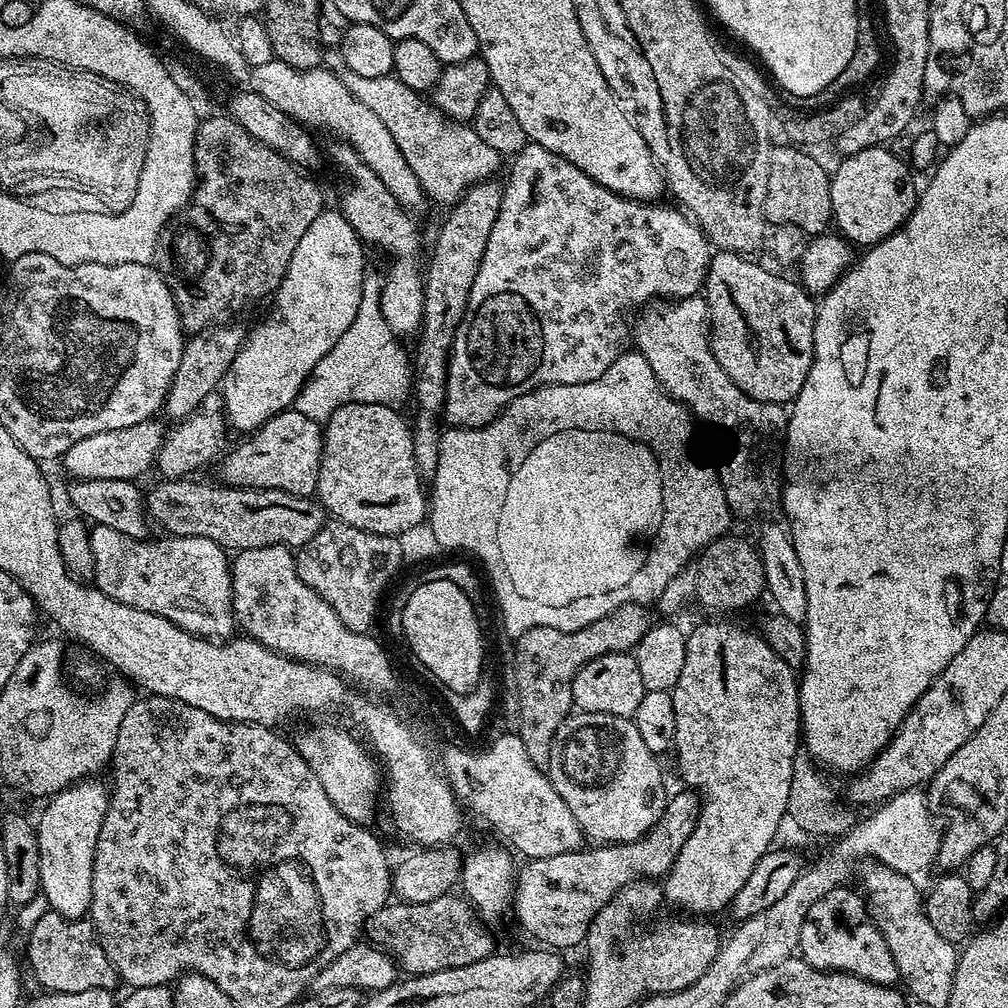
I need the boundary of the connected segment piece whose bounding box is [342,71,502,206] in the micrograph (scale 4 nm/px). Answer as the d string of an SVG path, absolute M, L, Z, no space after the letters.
M345 71L342 76L344 84L358 98L358 102L366 102L378 118L382 118L382 123L386 125L386 130L390 130L394 142L398 142L398 150L402 150L402 158L406 158L406 164L410 170L414 170L414 176L422 186L425 196L433 205L444 204L451 206L457 200L462 199L464 193L470 188L475 188L477 184L482 184L493 179L492 176L499 170L502 158L498 150L486 146L482 138L478 138L475 127L465 126L460 122L453 122L437 112L435 107L423 104L421 93L410 90L402 81L396 79L395 75L389 74L382 78L362 78L358 74Z

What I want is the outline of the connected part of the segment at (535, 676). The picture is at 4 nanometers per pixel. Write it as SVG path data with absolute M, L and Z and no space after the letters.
M623 604L606 618L582 630L563 632L550 626L538 626L515 637L516 649L512 652L510 671L516 676L520 703L518 735L522 738L522 746L526 746L526 754L530 754L530 762L534 762L534 766L546 770L552 764L554 745L574 708L572 680L578 670L582 670L586 662L599 656L635 649L636 643L649 630L648 611L642 604Z

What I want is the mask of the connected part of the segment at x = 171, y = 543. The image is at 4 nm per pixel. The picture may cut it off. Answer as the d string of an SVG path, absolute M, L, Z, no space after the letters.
M101 524L95 525L91 534L96 567L94 584L110 598L158 614L204 640L224 642L237 631L232 610L230 556L218 542L171 535L166 540L135 540Z

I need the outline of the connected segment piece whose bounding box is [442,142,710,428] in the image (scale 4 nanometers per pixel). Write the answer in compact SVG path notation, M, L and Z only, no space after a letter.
M529 142L523 150L516 153L514 163L516 180L503 185L500 213L494 222L494 230L490 230L486 254L470 290L468 309L464 311L464 323L460 325L456 341L452 343L452 355L448 358L448 397L444 399L442 416L454 428L486 426L504 411L507 404L514 402L514 398L534 388L547 388L549 384L581 384L594 382L594 378L602 378L602 374L610 370L612 363L630 344L630 320L624 317L624 311L627 308L639 309L657 298L695 296L703 289L704 275L708 272L710 241L700 226L689 219L679 207L663 208L663 203L660 202L644 203L630 200L627 196L617 196L615 192L606 190L606 186L594 182L594 178L578 170L574 162L546 150L546 146Z

